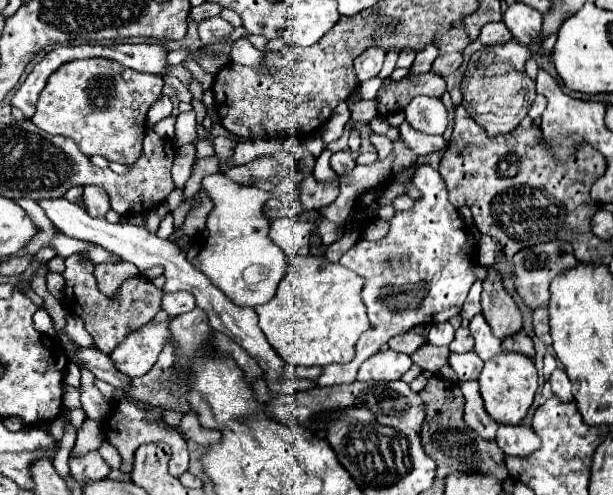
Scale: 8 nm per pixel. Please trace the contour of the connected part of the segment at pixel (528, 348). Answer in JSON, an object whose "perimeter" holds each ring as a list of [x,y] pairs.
{"perimeter":[[[518,331],[506,339],[502,339],[502,349],[504,351],[516,351],[516,353],[524,353],[528,357],[534,357],[534,345],[532,339],[526,335],[526,331]]]}

